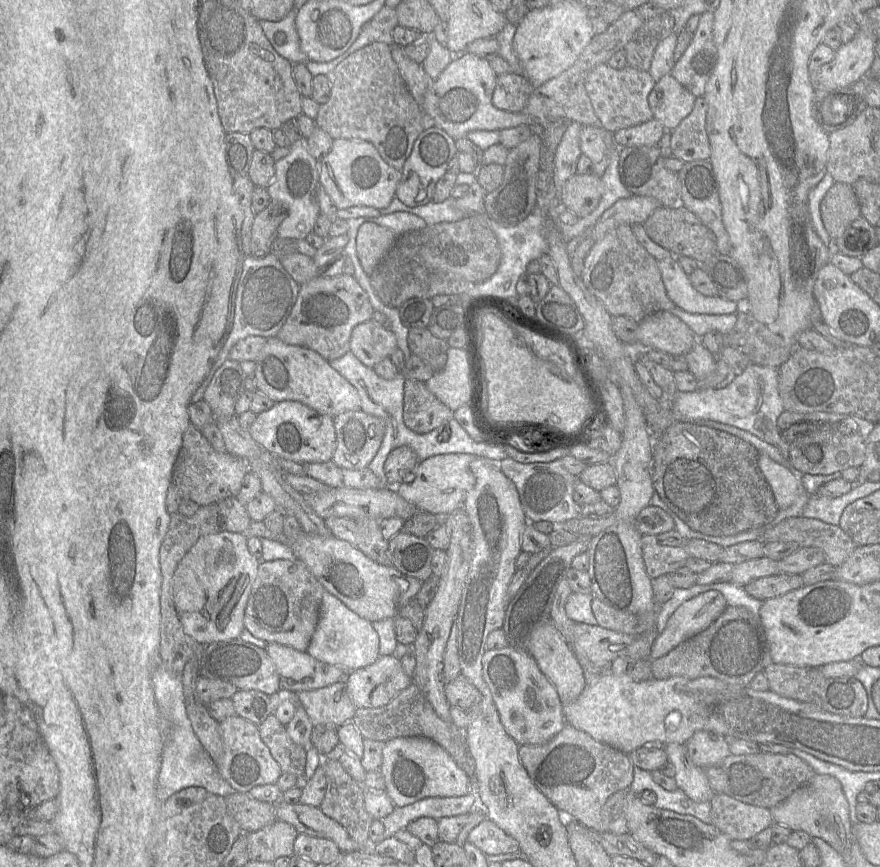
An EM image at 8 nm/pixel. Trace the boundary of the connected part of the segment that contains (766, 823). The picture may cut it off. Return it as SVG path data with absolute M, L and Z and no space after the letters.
M715 793L711 801L711 824L731 840L749 840L774 824L768 808L743 803L724 793Z

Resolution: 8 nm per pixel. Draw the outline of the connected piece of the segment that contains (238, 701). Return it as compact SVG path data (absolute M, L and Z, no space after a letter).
M238 690L231 697L236 715L259 726L272 714L270 698L258 690Z

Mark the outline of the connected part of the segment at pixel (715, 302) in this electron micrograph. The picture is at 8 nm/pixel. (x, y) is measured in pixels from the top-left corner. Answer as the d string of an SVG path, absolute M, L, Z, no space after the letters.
M675 257L664 258L657 261L657 266L661 274L662 282L665 287L668 298L680 309L692 314L732 314L739 312L738 304L734 301L723 299L719 296L704 296L696 291L688 276L684 273L683 269L679 266Z

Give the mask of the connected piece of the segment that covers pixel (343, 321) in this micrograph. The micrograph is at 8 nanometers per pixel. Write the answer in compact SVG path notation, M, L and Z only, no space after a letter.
M317 275L299 287L297 299L276 337L289 345L297 345L319 353L327 361L350 351L353 328L371 319L374 309L367 293L353 275Z

